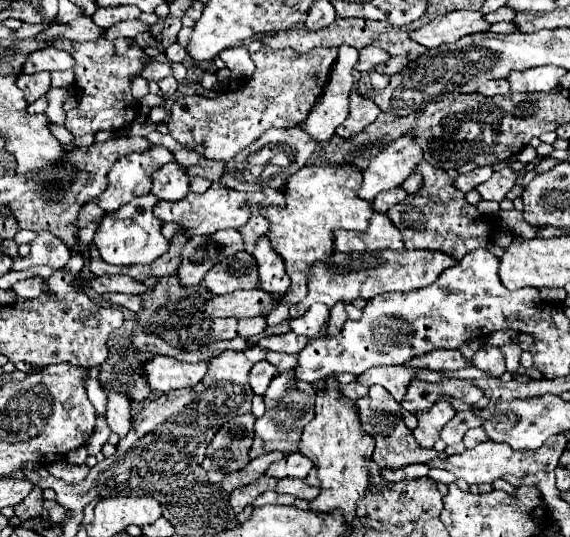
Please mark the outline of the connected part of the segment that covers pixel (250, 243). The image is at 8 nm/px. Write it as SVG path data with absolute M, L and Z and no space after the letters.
M259 206L252 207L252 215L248 220L247 224L241 228L241 234L243 234L243 248L245 252L253 252L257 240L266 234L269 228L268 220L265 220L263 216L259 213Z

